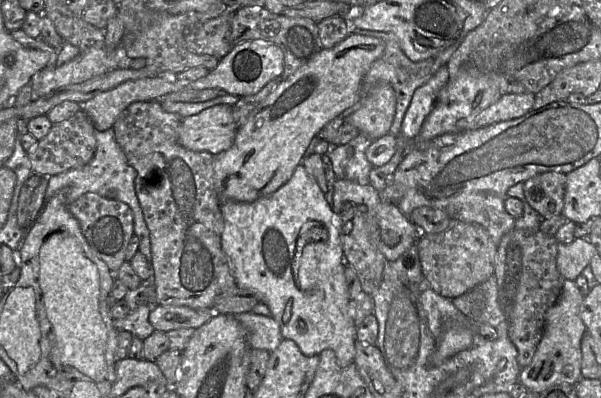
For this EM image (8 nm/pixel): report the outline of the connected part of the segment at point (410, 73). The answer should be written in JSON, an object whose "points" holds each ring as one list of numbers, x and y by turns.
{"points":[[355,28,355,31,353,33,376,37,382,39,385,43,385,50,383,55,372,63,368,72,363,78,360,87,360,99,365,99,371,88,376,84,388,83,391,85,396,94,396,111,389,133,395,137,402,137,401,125,405,113,410,105,414,91,420,86,424,85,440,67,447,64,460,43,455,43,449,46,433,57,420,62,413,62,401,50,399,43,393,34,379,31,363,30,359,28]]}

